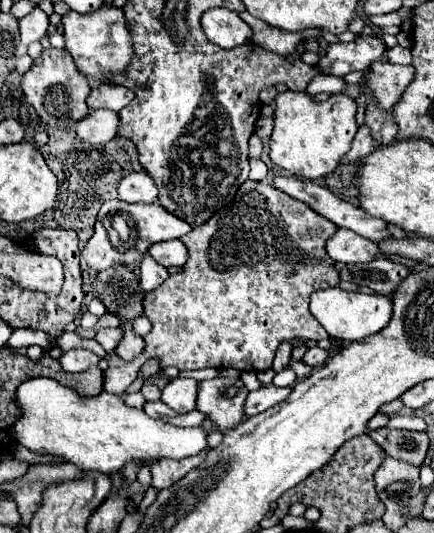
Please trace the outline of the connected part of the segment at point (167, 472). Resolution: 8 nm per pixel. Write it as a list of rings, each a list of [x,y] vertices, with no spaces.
[[[203,450],[203,452],[197,454],[197,456],[185,458],[185,460],[169,460],[169,458],[165,458],[165,460],[161,460],[161,462],[151,464],[151,474],[153,474],[151,486],[153,486],[155,490],[165,490],[165,488],[173,486],[173,484],[175,484],[177,480],[181,480],[189,470],[197,468],[197,466],[203,462],[205,452],[207,452],[207,450]]]

